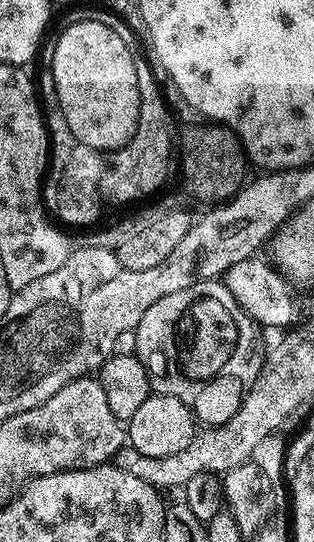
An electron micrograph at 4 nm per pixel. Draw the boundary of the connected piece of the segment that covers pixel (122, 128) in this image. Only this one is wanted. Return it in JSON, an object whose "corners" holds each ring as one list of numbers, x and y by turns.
{"corners":[[69,21,64,31,51,43,52,65,50,73,54,80,56,104,59,106,66,124,70,124,70,132,81,146,89,146,95,150,117,150,125,146,136,130,136,117,140,111,140,101,136,91,136,67,128,65,128,54,124,54,124,46,120,46,120,38,112,34,112,30,104,30,104,26,96,26,96,22,88,22,88,26]]}

